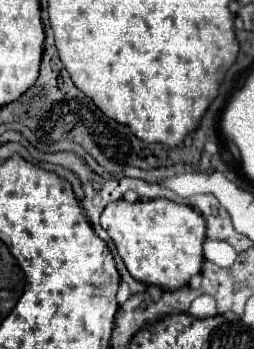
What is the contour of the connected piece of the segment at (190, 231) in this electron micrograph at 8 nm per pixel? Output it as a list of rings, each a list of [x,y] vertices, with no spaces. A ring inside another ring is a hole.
[[[155,198],[155,200],[139,200],[135,204],[129,204],[125,200],[111,202],[103,214],[101,214],[101,226],[105,232],[111,236],[119,256],[123,258],[129,274],[143,284],[155,284],[163,290],[179,290],[189,284],[191,276],[199,274],[203,268],[203,242],[205,242],[205,218],[197,214],[193,208],[185,204],[175,204],[165,198]]]

